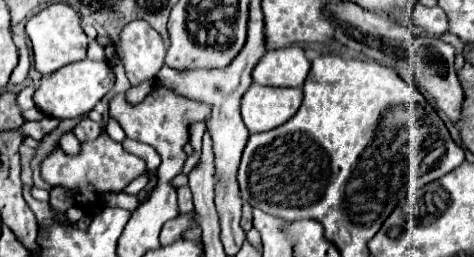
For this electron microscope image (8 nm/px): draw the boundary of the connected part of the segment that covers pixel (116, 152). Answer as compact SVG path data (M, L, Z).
M117 59L111 63L113 72L116 75L115 85L111 91L102 99L103 102L97 103L97 108L103 113L102 132L96 140L88 140L88 142L82 142L80 144L80 152L76 156L70 156L66 154L60 146L56 146L40 164L40 176L44 178L44 182L48 182L50 186L62 186L66 190L72 192L72 198L74 198L74 204L80 206L86 214L92 214L94 206L100 204L100 198L108 192L122 192L134 178L142 176L146 172L146 164L144 160L128 154L122 144L114 142L108 132L106 132L106 124L108 124L108 102L119 92L126 92L131 86L127 79L124 70L124 65Z

